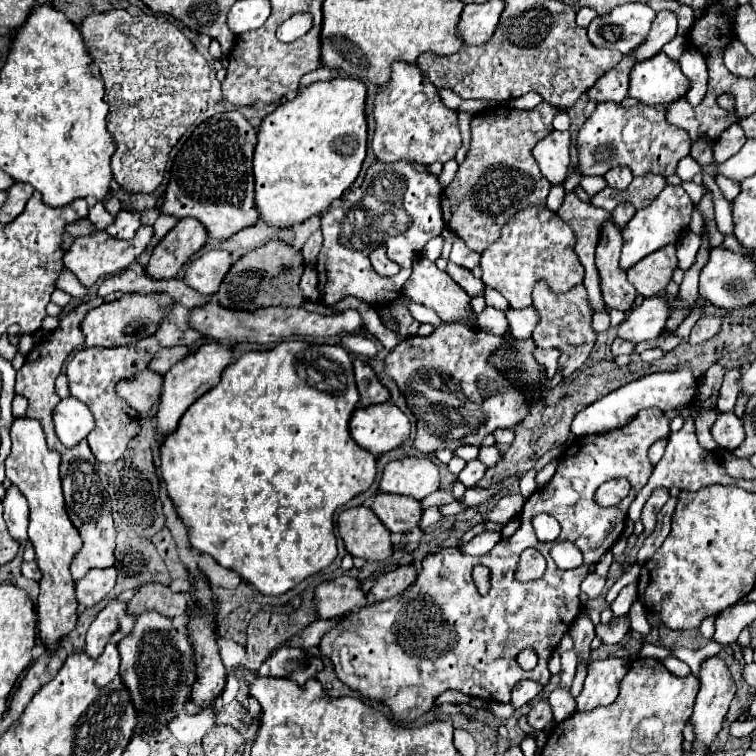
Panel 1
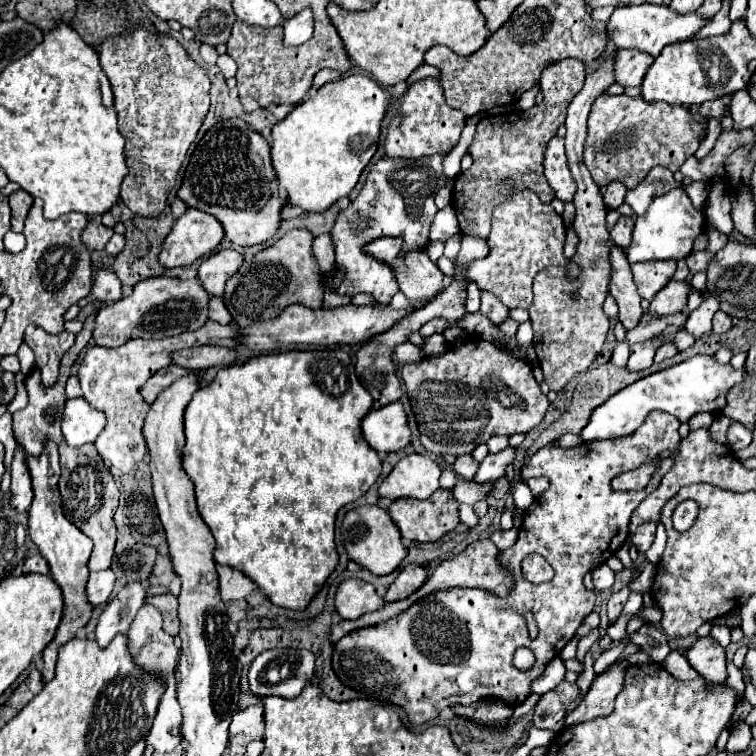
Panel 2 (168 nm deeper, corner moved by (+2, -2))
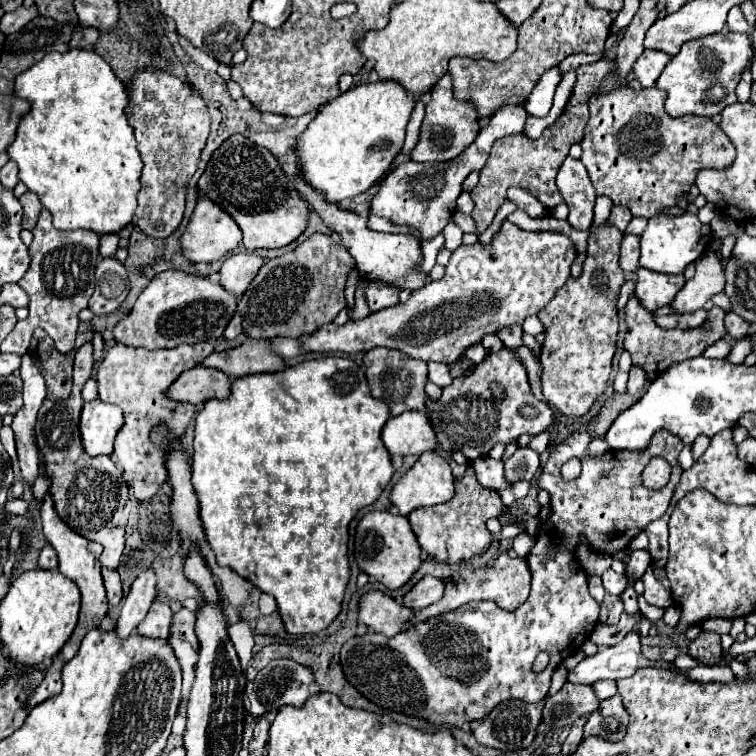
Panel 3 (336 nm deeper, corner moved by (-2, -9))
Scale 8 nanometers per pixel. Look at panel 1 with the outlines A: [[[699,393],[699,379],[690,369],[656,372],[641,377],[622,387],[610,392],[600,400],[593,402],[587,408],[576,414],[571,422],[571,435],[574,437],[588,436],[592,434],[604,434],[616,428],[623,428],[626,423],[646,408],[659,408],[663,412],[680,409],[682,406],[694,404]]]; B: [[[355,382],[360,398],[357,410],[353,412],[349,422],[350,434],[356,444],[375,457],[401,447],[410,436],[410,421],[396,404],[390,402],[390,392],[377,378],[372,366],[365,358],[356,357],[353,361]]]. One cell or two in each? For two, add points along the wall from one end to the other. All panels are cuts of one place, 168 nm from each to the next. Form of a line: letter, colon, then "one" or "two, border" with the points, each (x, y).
A: one
B: two, border (389, 401), (386, 400), (365, 407), (357, 407)

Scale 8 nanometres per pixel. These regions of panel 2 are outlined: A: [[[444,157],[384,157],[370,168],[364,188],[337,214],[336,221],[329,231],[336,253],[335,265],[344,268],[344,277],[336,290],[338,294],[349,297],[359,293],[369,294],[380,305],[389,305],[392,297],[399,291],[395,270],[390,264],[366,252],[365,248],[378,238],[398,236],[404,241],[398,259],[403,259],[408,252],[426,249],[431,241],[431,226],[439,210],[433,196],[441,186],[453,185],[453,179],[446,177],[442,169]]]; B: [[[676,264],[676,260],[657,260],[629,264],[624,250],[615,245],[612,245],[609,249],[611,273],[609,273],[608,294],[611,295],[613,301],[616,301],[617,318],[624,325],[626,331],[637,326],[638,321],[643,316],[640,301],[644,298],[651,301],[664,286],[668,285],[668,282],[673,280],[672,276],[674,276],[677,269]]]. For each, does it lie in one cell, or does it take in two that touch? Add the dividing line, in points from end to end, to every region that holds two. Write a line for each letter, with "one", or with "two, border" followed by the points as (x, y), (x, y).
A: one
B: two, border (631, 264), (632, 281), (636, 286), (637, 292), (643, 298)

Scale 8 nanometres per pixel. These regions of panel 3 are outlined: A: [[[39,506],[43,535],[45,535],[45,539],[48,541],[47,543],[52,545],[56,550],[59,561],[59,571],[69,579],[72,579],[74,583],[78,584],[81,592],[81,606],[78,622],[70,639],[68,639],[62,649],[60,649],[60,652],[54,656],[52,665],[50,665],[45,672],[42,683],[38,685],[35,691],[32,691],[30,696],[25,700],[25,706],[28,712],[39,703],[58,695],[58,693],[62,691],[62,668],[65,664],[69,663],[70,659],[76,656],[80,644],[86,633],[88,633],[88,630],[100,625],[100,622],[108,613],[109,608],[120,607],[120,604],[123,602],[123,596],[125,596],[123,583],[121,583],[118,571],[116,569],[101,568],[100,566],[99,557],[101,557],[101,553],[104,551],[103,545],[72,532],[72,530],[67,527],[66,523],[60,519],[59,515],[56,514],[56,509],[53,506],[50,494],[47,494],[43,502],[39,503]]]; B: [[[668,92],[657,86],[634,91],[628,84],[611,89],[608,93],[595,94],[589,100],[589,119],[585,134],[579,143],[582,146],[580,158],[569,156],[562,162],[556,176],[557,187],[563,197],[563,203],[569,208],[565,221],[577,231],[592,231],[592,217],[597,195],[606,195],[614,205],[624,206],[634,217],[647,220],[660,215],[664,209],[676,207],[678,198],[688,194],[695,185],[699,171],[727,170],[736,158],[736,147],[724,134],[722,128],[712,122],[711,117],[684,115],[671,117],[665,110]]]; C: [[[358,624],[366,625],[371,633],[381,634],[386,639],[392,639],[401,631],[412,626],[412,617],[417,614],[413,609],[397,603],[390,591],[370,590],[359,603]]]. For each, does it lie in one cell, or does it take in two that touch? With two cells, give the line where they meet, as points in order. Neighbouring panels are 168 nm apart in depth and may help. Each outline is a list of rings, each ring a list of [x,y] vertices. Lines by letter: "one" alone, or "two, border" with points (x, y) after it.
A: two, border (101, 568), (102, 584), (110, 607)
B: two, border (580, 158), (579, 160), (585, 168), (597, 194)
C: one

